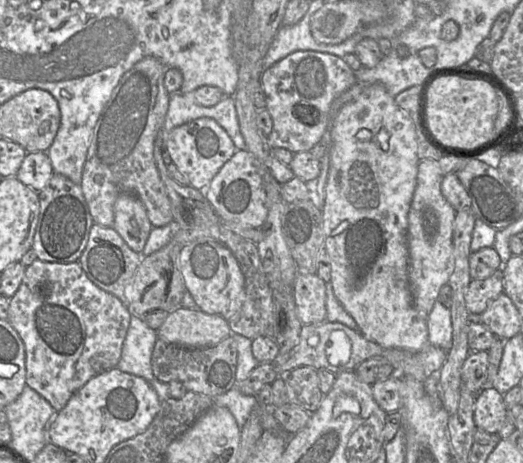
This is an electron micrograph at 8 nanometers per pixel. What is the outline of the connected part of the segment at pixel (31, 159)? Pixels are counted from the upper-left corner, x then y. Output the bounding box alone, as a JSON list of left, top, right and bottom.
[16,151,54,192]

